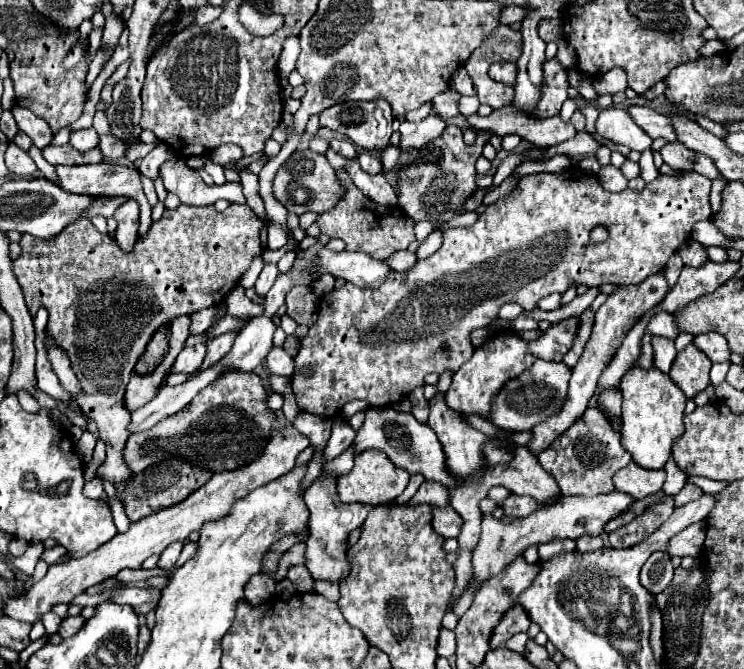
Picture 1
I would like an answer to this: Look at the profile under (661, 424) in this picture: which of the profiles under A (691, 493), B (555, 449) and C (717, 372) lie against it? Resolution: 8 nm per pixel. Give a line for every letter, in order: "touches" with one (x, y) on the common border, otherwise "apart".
A: apart
B: touches (624, 448)
C: apart

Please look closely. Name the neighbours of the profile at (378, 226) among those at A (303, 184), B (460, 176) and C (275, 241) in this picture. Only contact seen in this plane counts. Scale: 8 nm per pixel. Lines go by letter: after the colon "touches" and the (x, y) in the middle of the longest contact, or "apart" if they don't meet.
A: touches (340, 196)
B: touches (406, 213)
C: apart

